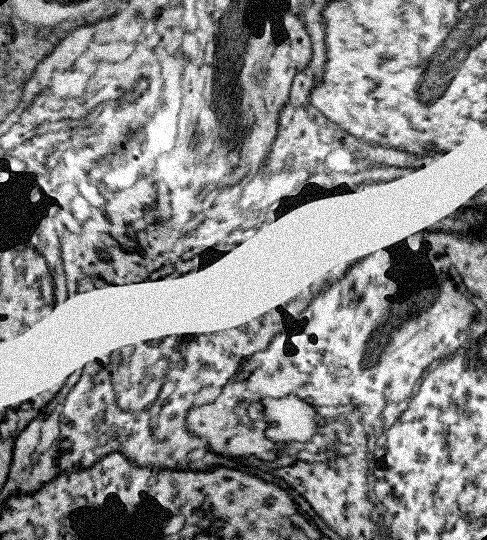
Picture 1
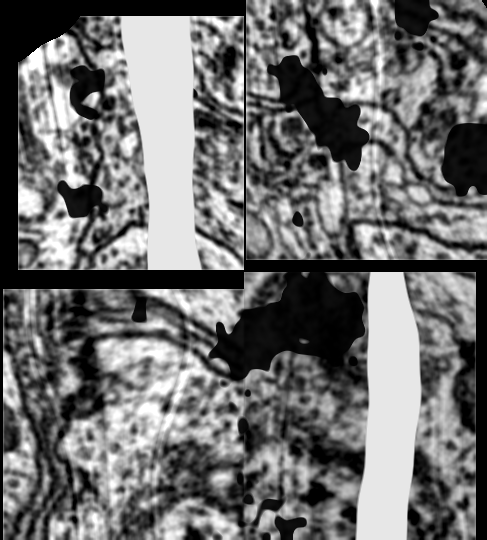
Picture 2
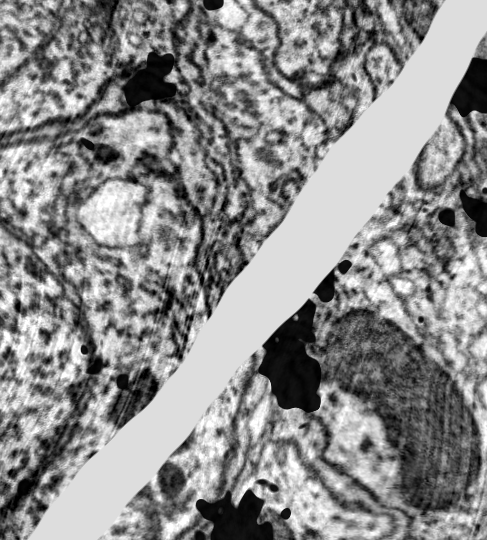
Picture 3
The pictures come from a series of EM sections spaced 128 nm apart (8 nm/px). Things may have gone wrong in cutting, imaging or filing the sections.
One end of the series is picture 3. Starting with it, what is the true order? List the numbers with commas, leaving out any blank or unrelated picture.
3, 1, 2

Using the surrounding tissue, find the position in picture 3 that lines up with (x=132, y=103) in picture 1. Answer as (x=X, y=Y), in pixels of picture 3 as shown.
(x=444, y=276)

